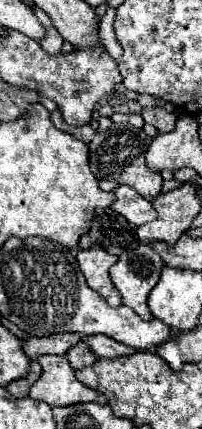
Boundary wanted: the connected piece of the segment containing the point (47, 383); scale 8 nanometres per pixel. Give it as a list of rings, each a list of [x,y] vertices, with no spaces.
[[[40,356],[38,362],[42,366],[42,376],[30,388],[30,398],[42,400],[52,408],[72,406],[80,402],[108,404],[106,396],[98,394],[96,390],[90,390],[76,380],[66,356]]]

